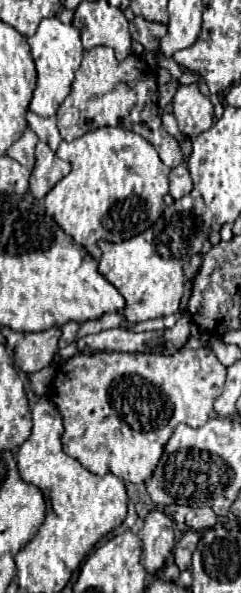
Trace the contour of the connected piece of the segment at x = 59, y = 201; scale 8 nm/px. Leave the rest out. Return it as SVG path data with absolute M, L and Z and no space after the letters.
M100 127L70 143L62 141L56 155L68 161L72 165L72 171L46 195L46 213L52 215L52 219L64 229L64 233L70 235L78 245L82 245L94 259L102 255L102 251L98 251L96 247L98 241L120 243L132 239L150 229L162 217L166 209L164 197L168 195L170 167L160 161L158 151L152 147L152 143L138 133L120 127Z

